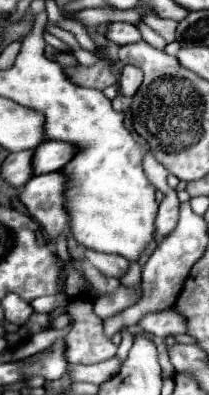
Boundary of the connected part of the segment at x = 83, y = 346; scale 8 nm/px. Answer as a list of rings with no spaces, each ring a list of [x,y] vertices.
[[[76,299],[68,305],[72,327],[68,339],[69,365],[94,365],[116,357],[118,347],[104,337],[103,321],[94,313],[90,299]]]

